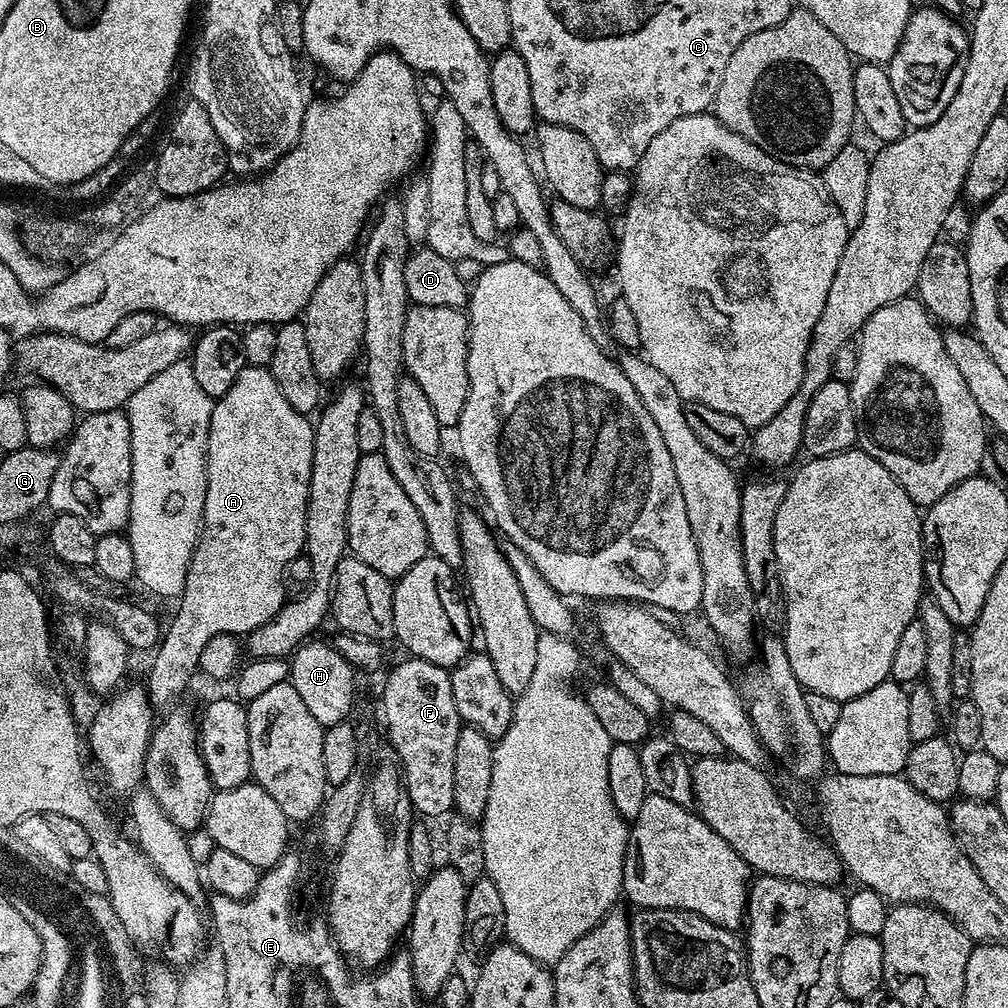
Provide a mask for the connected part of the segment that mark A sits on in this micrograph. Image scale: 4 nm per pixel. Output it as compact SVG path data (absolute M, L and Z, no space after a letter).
M245 366L242 374L234 378L234 386L226 390L226 394L219 397L212 405L212 417L210 418L210 430L208 431L208 481L206 482L206 502L204 503L204 523L200 525L200 537L196 543L194 554L190 558L190 566L184 570L184 591L179 593L180 605L176 608L176 617L172 625L167 625L162 639L154 649L151 657L152 665L148 668L148 699L152 701L157 709L167 709L168 703L176 699L184 690L184 687L192 680L192 675L197 675L200 666L200 655L202 646L214 638L214 634L230 632L233 634L247 634L258 626L270 622L274 614L286 603L284 596L284 567L304 552L304 535L306 534L306 506L308 505L308 491L310 490L310 470L314 458L314 424L305 413L294 410L290 402L286 402L282 390L278 390L278 382L274 382L271 371L264 366Z

